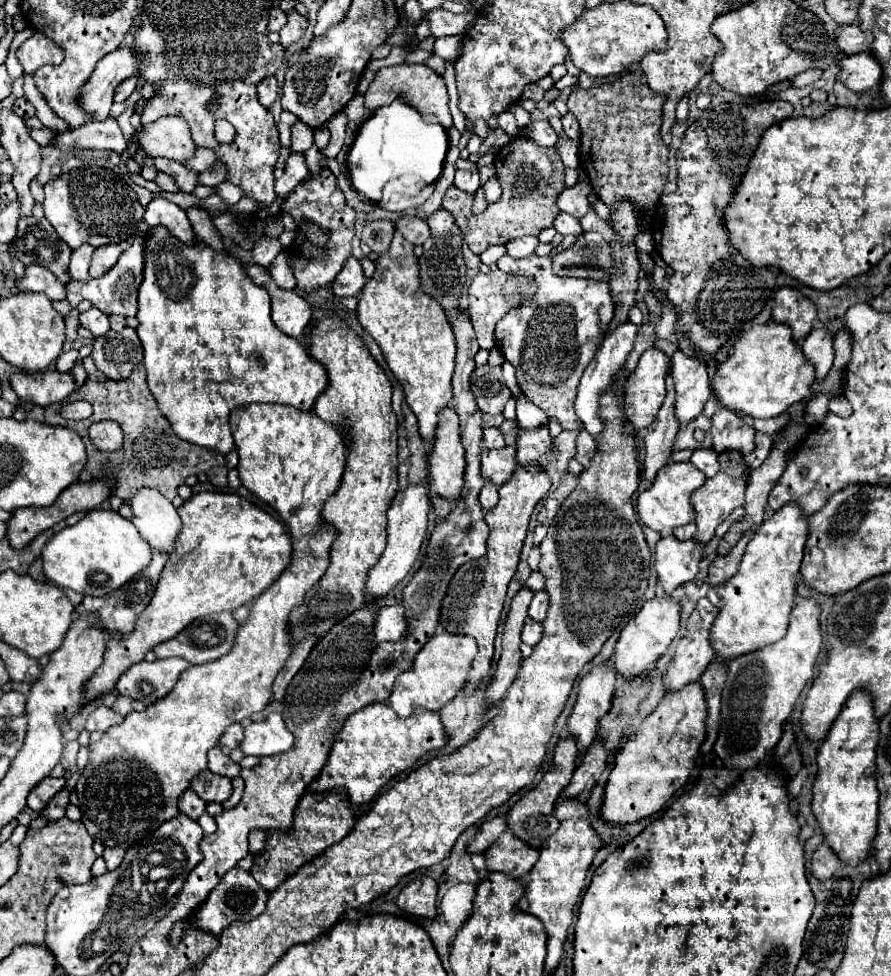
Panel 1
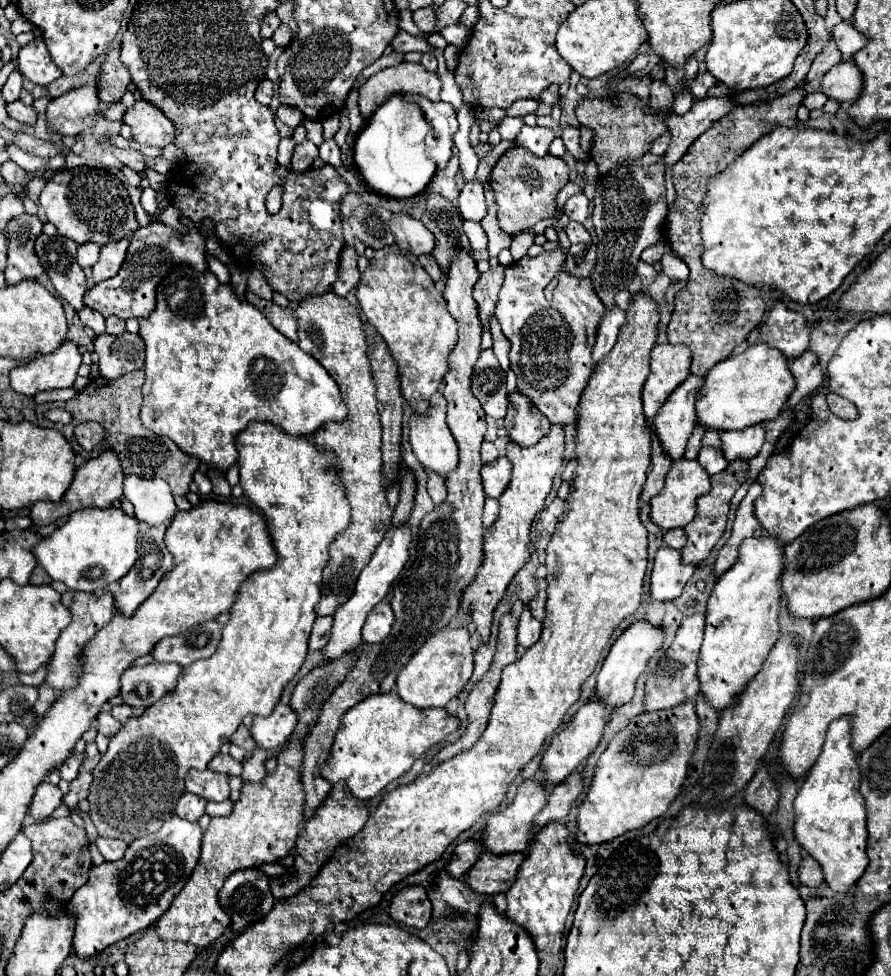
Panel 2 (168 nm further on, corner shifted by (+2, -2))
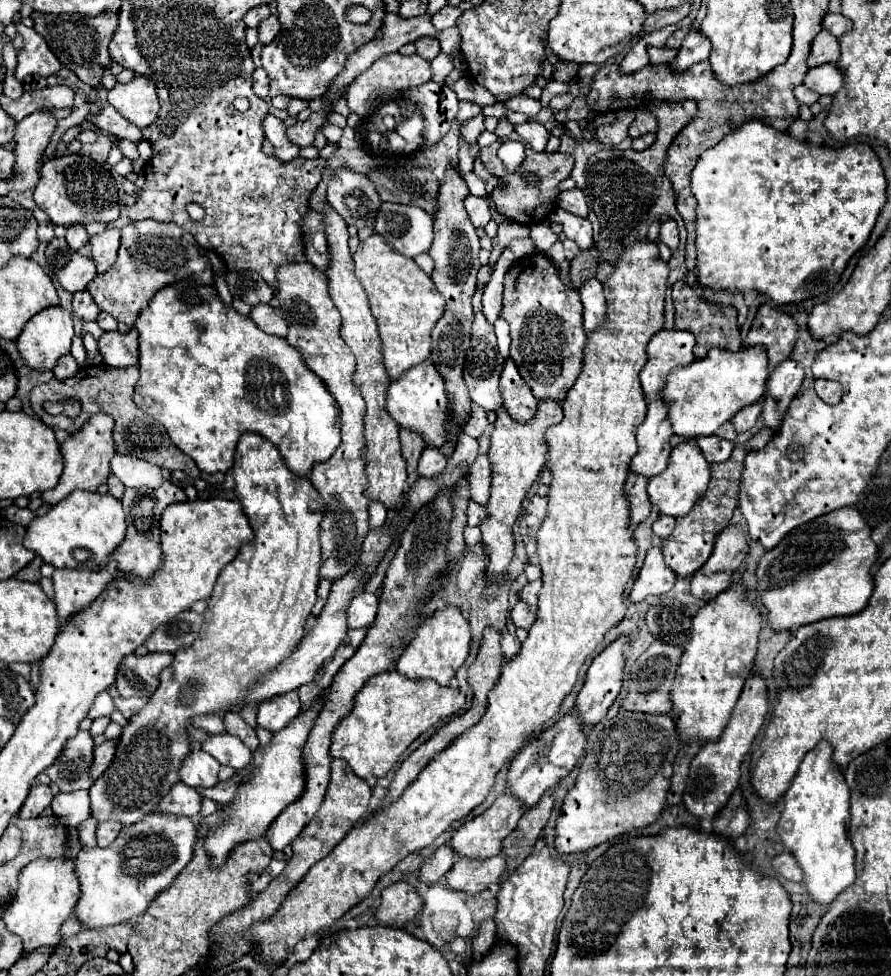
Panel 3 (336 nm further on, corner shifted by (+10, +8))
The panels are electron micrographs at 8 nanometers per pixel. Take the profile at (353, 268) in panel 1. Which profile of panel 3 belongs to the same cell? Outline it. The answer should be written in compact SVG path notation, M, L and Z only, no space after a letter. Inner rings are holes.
M309 210L305 220L301 222L301 230L305 236L305 254L313 266L321 272L327 272L331 262L331 250L325 238L325 222L323 214L317 210Z

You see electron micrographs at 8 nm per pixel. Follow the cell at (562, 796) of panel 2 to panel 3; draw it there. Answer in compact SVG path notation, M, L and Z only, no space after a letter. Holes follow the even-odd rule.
M549 792L533 810L527 810L517 828L503 840L503 852L507 856L507 870L515 870L529 854L533 854L535 840L541 836L543 826L547 824L551 810L555 804L555 796Z

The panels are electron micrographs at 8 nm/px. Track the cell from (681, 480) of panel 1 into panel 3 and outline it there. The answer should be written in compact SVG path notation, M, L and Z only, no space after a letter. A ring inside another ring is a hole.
M681 442L679 446L673 448L671 458L669 458L669 466L665 468L665 472L657 474L657 478L651 478L647 484L647 492L649 498L653 502L653 506L659 510L659 514L667 514L667 516L685 516L695 500L699 496L703 496L703 492L707 490L707 482L709 482L709 464L701 454L701 448L695 446L695 442Z

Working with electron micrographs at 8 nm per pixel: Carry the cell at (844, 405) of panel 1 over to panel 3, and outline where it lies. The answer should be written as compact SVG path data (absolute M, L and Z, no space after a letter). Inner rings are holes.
M815 380L813 388L815 388L817 396L819 396L823 402L827 402L827 404L837 404L837 402L841 402L841 394L843 394L841 384L831 382L831 380Z

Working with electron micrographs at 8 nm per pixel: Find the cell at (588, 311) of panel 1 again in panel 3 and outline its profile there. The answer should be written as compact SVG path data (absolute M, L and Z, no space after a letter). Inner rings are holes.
M535 252L531 256L515 260L515 264L505 274L503 308L499 318L503 318L511 326L511 358L517 362L517 370L527 386L533 390L533 396L537 400L553 398L561 402L581 372L583 348L587 342L587 334L583 330L583 306L579 300L579 290L565 286L559 276L559 268L547 254Z

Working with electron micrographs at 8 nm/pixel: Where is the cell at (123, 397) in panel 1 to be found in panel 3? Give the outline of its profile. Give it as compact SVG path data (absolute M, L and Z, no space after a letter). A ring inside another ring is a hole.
M85 366L81 368L73 378L67 380L49 380L45 384L39 384L33 388L31 392L31 408L33 412L47 424L47 426L55 426L55 428L63 428L69 434L75 434L85 420L89 420L93 414L107 414L115 420L115 428L113 428L113 440L115 440L115 450L119 454L129 454L135 458L143 458L151 464L157 464L169 472L173 470L183 470L187 474L191 474L193 478L199 476L199 468L197 464L185 456L181 450L177 450L177 446L173 446L173 442L169 440L167 432L163 426L159 424L147 424L145 414L133 404L133 390L135 390L135 382L139 380L139 368L137 366L129 366L129 368L109 368L109 366ZM45 400L51 402L67 402L67 400L77 400L81 404L81 414L73 420L67 414L57 414L57 416L49 416L45 414L45 410L41 408L41 404Z

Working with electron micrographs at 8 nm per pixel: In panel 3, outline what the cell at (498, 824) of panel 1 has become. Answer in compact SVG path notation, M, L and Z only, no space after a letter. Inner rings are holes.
M441 846L435 850L435 854L431 858L425 860L423 868L421 868L421 880L427 882L427 884L433 884L437 882L439 878L443 878L449 868L453 866L453 862L459 858L459 854L451 848L451 846Z

